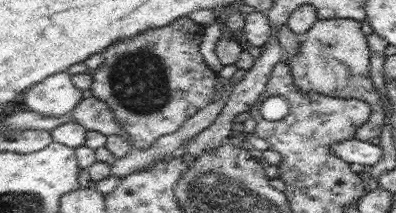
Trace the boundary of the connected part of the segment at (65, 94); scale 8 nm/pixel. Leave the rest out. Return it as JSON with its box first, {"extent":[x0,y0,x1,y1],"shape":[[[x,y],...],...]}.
{"extent":[24,71,83,116],"shape":[[[68,71],[48,76],[45,81],[33,85],[25,94],[24,103],[29,110],[43,116],[67,116],[72,114],[83,97],[82,91],[73,85]]]}

